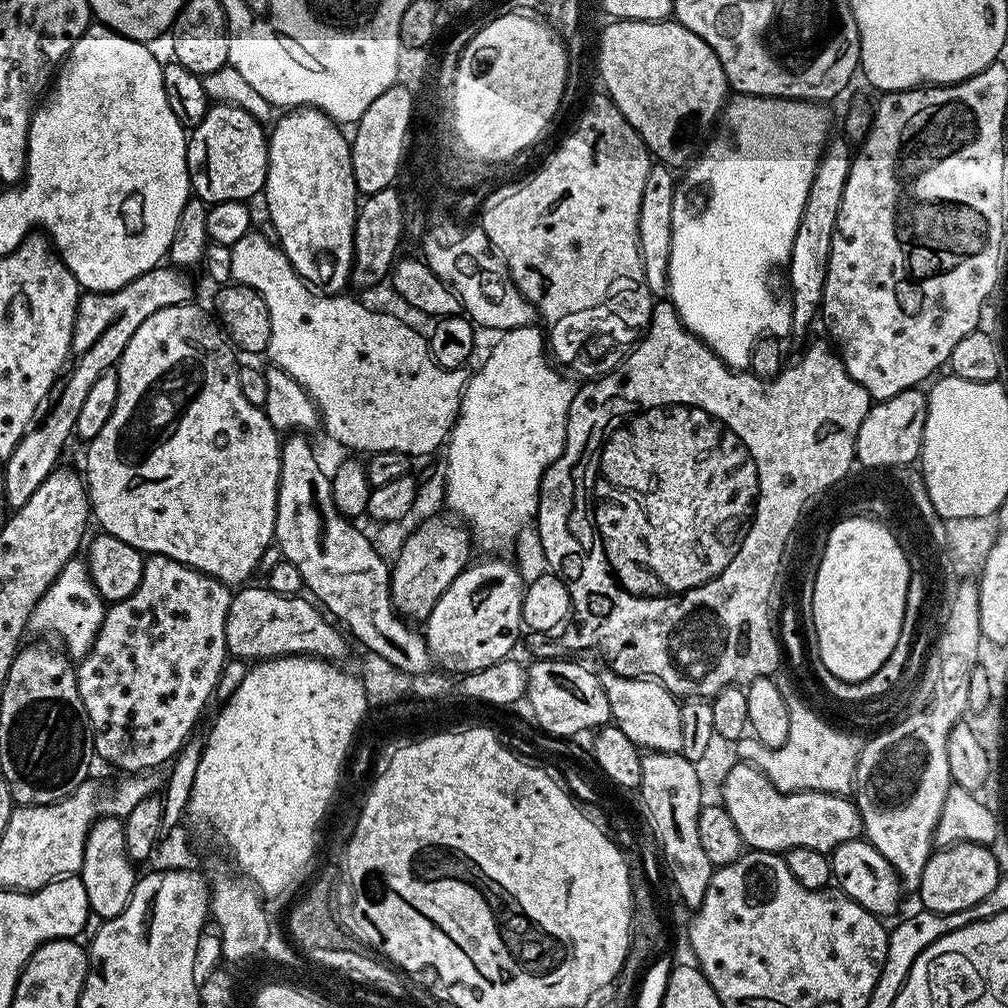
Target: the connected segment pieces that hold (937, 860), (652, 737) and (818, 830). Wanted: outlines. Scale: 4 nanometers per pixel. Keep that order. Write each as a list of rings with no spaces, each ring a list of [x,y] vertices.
[[[951,844],[948,848],[933,851],[922,870],[918,895],[925,909],[950,915],[973,908],[994,890],[1002,869],[991,847],[982,844]]]
[[[611,670],[604,672],[600,677],[607,691],[607,701],[615,727],[622,730],[642,750],[660,753],[680,752],[682,716],[679,699],[666,690],[659,680],[653,680],[651,677],[620,676]]]
[[[733,763],[733,768],[724,776],[724,785],[720,788],[719,799],[730,814],[738,834],[742,834],[745,845],[757,852],[775,852],[783,854],[798,846],[830,854],[842,842],[850,842],[861,835],[860,812],[847,795],[839,796],[833,792],[780,792],[761,774],[753,764]]]

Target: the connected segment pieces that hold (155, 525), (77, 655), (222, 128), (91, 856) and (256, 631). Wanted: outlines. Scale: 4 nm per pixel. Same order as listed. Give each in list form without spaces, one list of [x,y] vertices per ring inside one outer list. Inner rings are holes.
[[[196,302],[166,306],[150,314],[134,331],[121,353],[116,373],[118,374],[118,402],[114,402],[114,414],[102,426],[98,438],[88,445],[88,457],[84,460],[83,471],[86,473],[86,487],[91,515],[101,524],[103,531],[114,538],[122,538],[140,552],[153,556],[174,558],[199,572],[205,572],[215,580],[229,586],[240,586],[255,573],[260,566],[262,554],[273,547],[276,535],[276,503],[280,485],[280,446],[281,437],[276,427],[268,421],[263,408],[246,402],[242,386],[238,386],[238,374],[241,365],[236,364],[237,353],[221,325],[211,315],[207,316]]]
[[[73,558],[62,567],[61,573],[54,578],[50,587],[41,596],[41,600],[33,606],[29,616],[27,631],[52,631],[61,640],[63,651],[73,661],[79,662],[88,655],[98,638],[98,630],[102,630],[102,622],[106,611],[106,601],[100,596],[90,578],[90,570],[83,559]]]
[[[213,103],[206,118],[188,136],[188,183],[191,191],[211,206],[259,197],[268,177],[268,136],[261,121],[233,104]]]
[[[102,816],[93,821],[85,839],[84,857],[79,870],[79,878],[86,886],[86,898],[91,914],[98,915],[103,921],[122,914],[130,894],[138,879],[134,861],[124,849],[124,822],[114,816]]]
[[[252,586],[241,587],[233,595],[226,614],[229,657],[247,662],[270,660],[278,656],[319,656],[333,662],[344,662],[347,658],[349,637],[311,599],[304,600],[303,595],[283,596],[266,586],[248,587]]]

